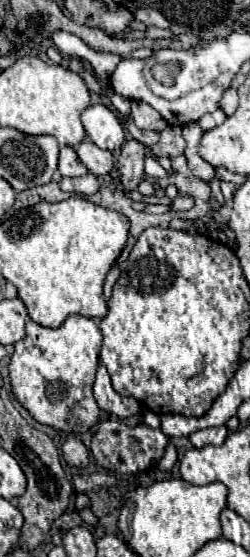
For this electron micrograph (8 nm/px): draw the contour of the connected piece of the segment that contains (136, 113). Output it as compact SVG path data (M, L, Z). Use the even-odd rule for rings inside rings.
M131 102L131 118L141 130L163 130L167 122L161 118L157 110L153 110L149 104L143 102Z

